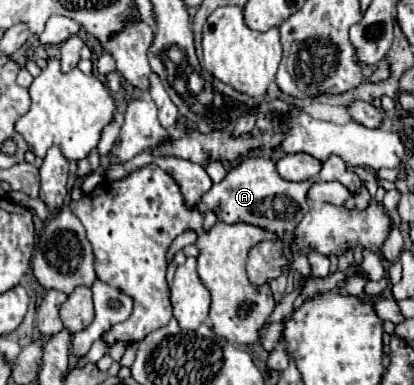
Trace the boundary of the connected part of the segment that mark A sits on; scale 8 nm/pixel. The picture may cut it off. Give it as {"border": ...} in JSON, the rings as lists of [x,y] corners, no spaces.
{"border":[[[249,157],[237,167],[229,169],[221,183],[215,183],[207,193],[203,193],[197,201],[197,209],[199,213],[213,211],[217,221],[229,225],[247,223],[277,235],[279,231],[287,231],[287,227],[295,227],[295,223],[299,223],[299,219],[303,219],[303,215],[309,211],[307,187],[311,187],[311,181],[293,183],[281,179],[271,159]]]}

